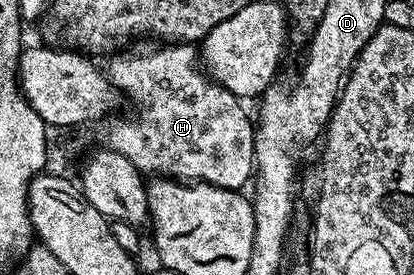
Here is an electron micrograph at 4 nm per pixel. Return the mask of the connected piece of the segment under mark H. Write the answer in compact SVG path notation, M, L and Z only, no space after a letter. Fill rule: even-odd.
M167 44L162 48L163 50L143 50L140 54L127 54L128 52L119 52L110 59L111 62L105 66L105 73L110 78L111 83L115 85L115 89L127 94L131 97L131 102L135 105L135 110L139 113L139 118L119 118L116 117L111 127L107 130L107 142L105 142L106 149L115 150L121 156L125 156L125 160L129 160L137 169L139 173L144 176L162 176L172 180L186 180L193 182L207 182L211 186L220 186L226 190L244 189L243 185L250 183L253 178L253 171L255 169L255 126L253 125L253 118L247 115L247 110L244 103L233 92L229 92L225 87L220 86L218 82L211 81L210 77L201 69L201 58L197 53L196 47L191 44Z

